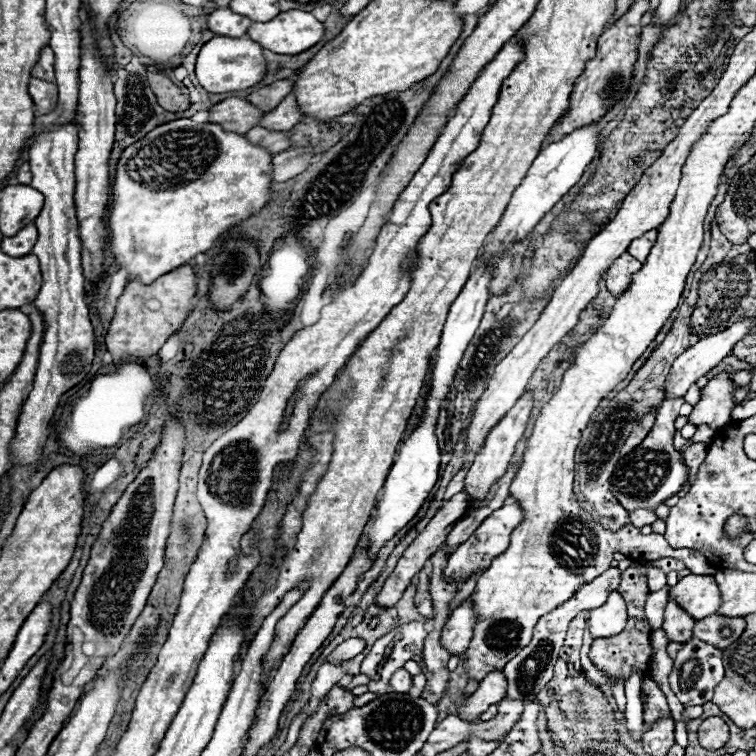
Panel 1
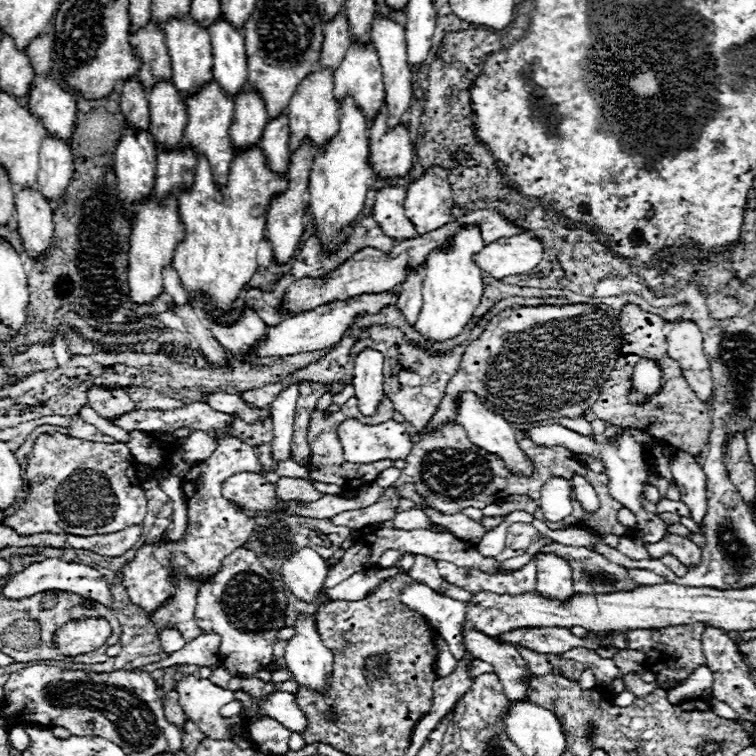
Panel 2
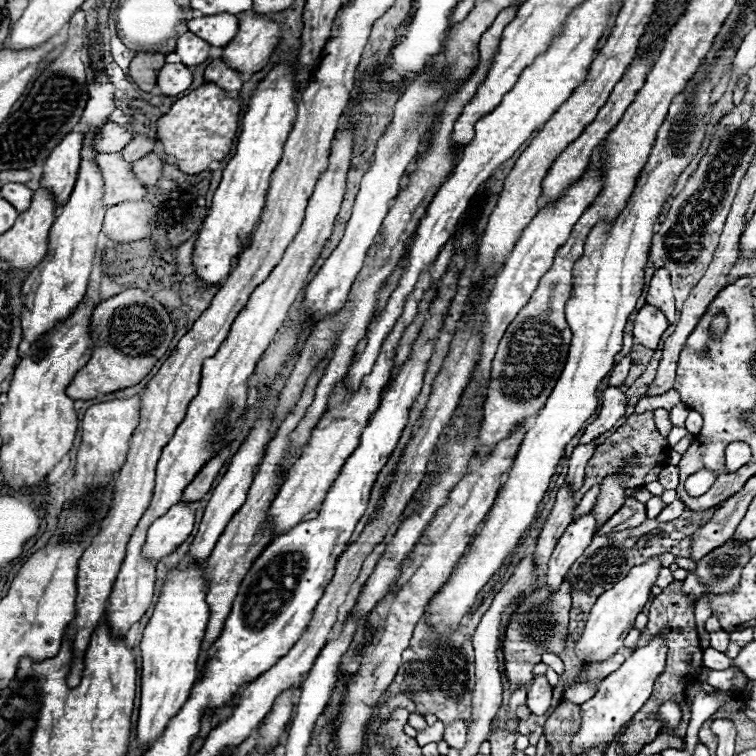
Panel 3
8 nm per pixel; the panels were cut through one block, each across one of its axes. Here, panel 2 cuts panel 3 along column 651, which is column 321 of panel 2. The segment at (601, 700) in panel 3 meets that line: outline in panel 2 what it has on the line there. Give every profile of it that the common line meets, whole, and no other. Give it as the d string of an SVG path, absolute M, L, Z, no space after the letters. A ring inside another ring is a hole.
M302 618L294 624L296 628L296 636L288 640L286 646L286 654L284 654L284 664L286 668L292 672L292 678L304 686L304 688L312 688L312 692L328 692L330 688L330 674L332 674L332 652L322 644L314 620L310 618Z

